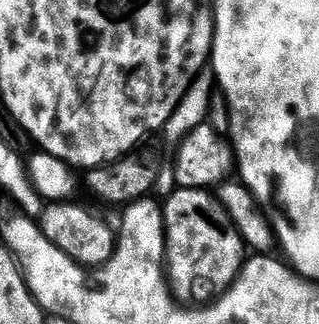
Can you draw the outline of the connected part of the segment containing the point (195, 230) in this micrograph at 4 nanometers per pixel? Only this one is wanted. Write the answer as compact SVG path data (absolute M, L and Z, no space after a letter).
M177 187L162 205L164 211L164 247L166 276L177 301L181 303L211 303L221 293L228 292L240 276L246 260L246 246L226 207L215 192L207 189Z

